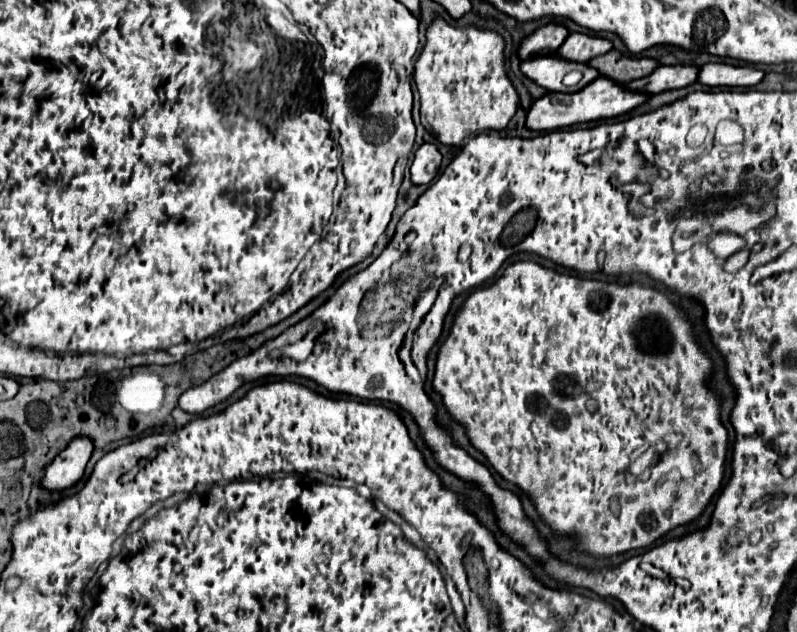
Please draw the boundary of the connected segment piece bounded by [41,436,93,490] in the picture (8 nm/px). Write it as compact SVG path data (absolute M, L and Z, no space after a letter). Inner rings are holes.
M87 436L73 438L65 450L45 468L45 476L41 480L47 490L63 490L73 486L85 472L85 466L91 458L93 442Z

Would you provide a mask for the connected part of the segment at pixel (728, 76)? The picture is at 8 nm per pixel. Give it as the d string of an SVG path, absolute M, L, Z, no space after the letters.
M709 62L701 68L699 82L707 86L755 86L763 80L765 72L749 66L733 66L723 62Z

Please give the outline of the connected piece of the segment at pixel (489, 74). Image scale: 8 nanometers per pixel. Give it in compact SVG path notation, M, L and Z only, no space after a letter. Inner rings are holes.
M435 14L433 22L425 30L425 46L415 62L415 84L421 94L421 124L441 142L449 146L457 146L461 140L475 132L485 132L485 130L503 130L509 120L515 116L519 108L519 94L515 86L511 84L507 70L505 70L505 40L493 32L493 30L483 30L477 26L451 26L447 24L439 14ZM477 94L495 94L491 110L487 110L477 98Z

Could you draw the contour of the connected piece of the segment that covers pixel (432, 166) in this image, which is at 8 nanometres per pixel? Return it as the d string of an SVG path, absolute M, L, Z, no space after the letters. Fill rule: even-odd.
M421 144L411 164L413 184L429 184L437 176L441 166L441 154L435 144Z

